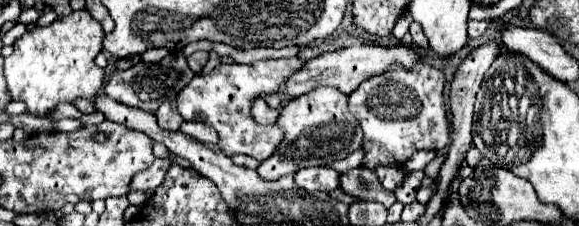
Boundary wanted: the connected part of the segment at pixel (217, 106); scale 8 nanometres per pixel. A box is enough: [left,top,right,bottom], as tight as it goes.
[177,57,305,161]

